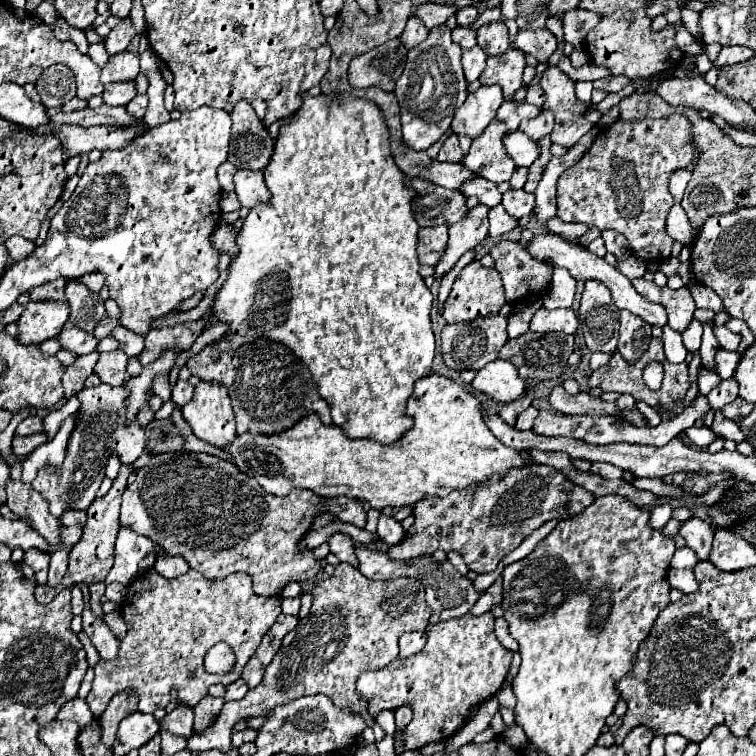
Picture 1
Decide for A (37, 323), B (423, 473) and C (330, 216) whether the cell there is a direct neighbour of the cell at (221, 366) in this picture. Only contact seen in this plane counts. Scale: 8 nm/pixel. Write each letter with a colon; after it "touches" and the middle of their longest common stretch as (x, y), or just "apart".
A: apart
B: touches (290, 428)
C: touches (294, 355)

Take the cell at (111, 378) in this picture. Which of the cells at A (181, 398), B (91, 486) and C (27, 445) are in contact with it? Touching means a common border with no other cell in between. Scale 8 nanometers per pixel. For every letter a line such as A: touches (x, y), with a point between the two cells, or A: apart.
A: apart
B: touches (111, 385)
C: apart

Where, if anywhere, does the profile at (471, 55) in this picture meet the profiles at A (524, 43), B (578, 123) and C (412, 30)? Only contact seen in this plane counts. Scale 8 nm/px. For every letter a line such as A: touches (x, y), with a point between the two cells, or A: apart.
A: apart
B: apart
C: apart

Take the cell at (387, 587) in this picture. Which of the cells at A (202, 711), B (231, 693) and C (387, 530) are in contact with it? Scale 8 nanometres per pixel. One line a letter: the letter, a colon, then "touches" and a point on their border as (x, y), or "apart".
A: touches (212, 724)
B: touches (238, 698)
C: apart

